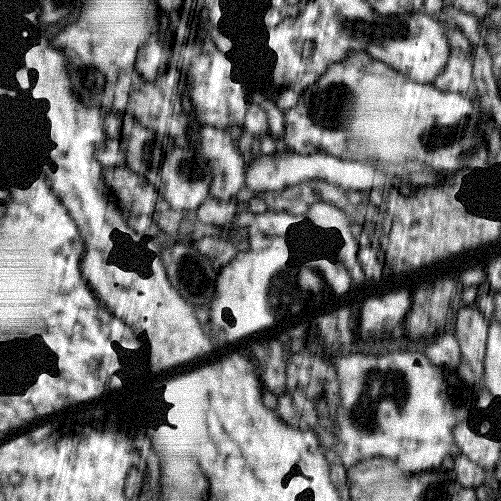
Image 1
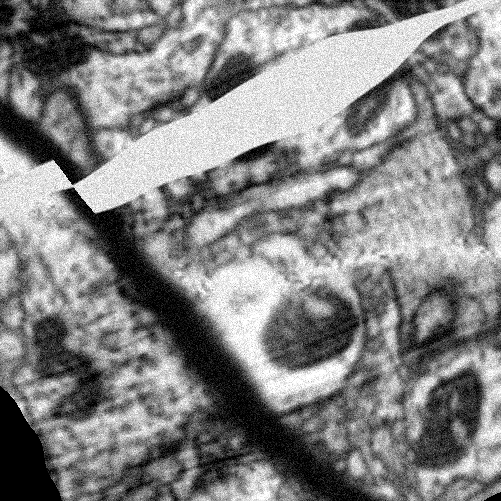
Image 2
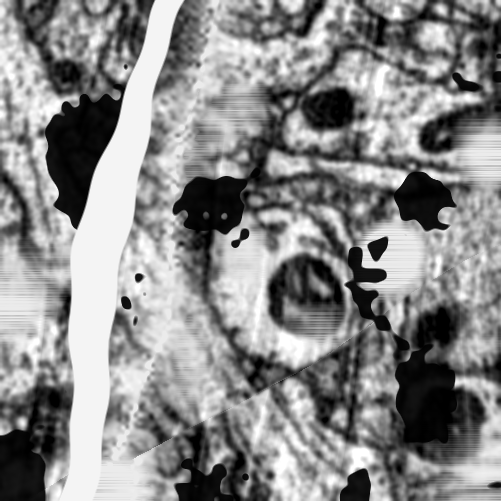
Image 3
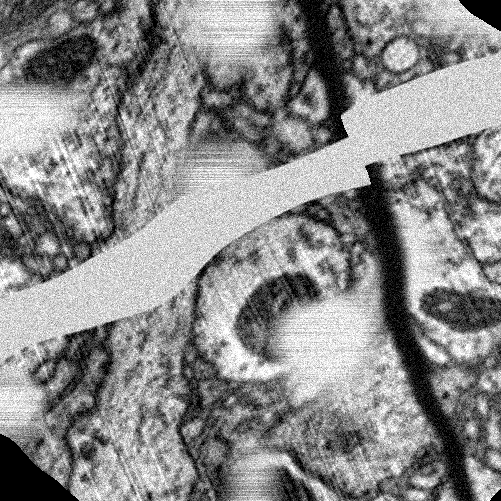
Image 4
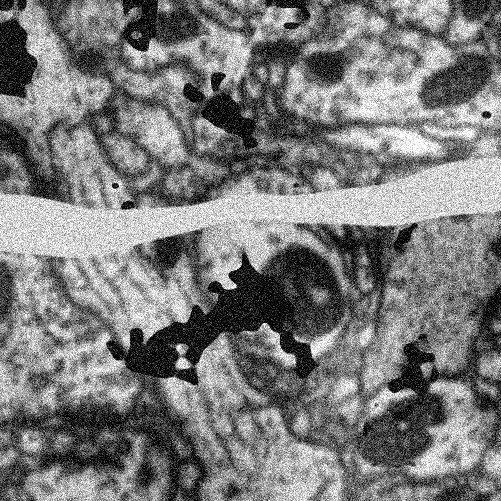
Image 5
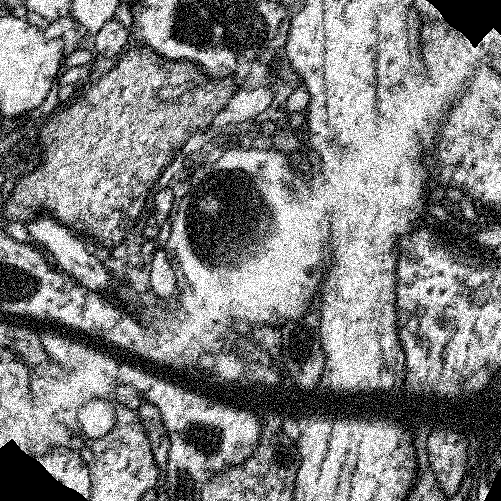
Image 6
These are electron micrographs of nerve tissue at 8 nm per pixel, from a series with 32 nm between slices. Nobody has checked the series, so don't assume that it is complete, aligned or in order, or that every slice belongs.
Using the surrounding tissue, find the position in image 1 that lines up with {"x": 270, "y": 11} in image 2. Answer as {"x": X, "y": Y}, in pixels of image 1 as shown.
{"x": 387, "y": 66}

